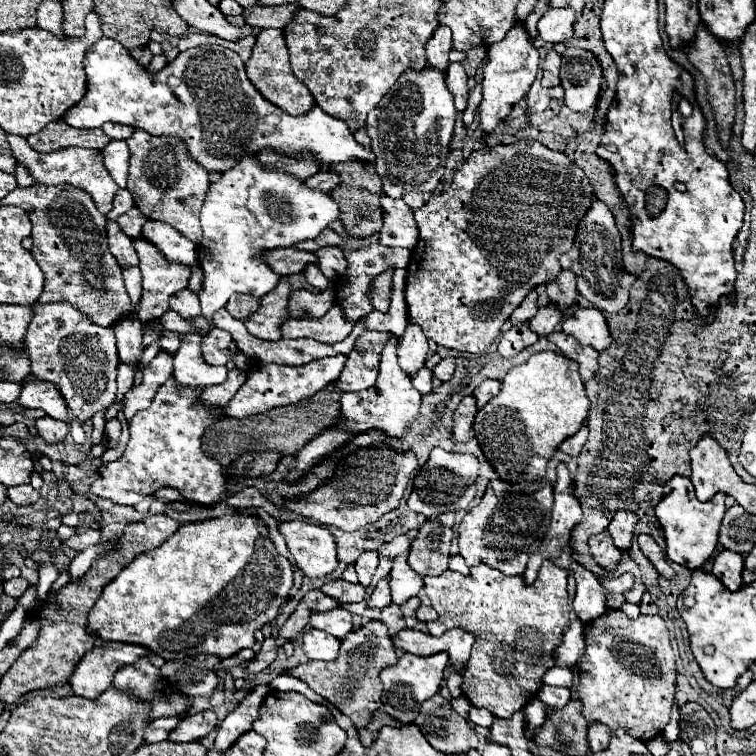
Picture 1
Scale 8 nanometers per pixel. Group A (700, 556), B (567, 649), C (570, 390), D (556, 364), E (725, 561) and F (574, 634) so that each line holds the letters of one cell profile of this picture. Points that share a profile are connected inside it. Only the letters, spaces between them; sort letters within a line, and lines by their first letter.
A
B F
C D
E

